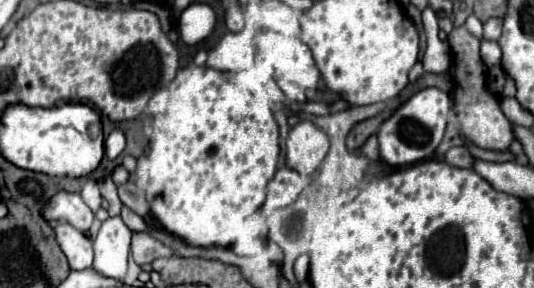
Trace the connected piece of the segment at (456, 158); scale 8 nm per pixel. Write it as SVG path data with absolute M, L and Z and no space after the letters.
M463 145L463 147L451 147L445 153L445 161L453 167L473 167L475 165L475 157L471 155L471 151Z

